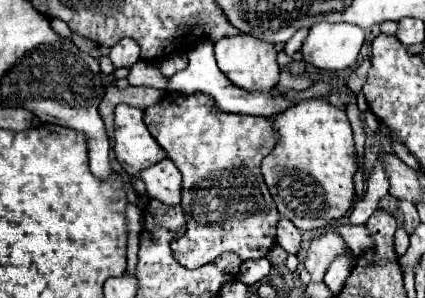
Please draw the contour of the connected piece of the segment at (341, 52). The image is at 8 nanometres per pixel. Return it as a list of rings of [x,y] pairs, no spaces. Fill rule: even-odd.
[[[320,22],[310,28],[300,52],[302,58],[316,68],[344,70],[356,66],[364,40],[364,30],[354,24]]]

